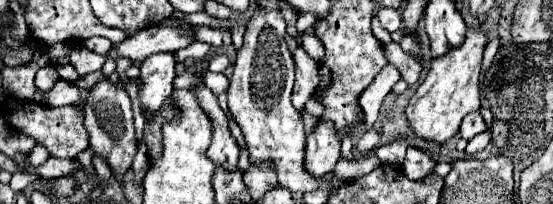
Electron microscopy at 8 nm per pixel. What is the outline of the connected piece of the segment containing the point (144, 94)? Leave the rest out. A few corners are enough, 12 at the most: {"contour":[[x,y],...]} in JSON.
{"contour":[[174,52],[140,64],[140,102],[154,112],[172,94]]}

